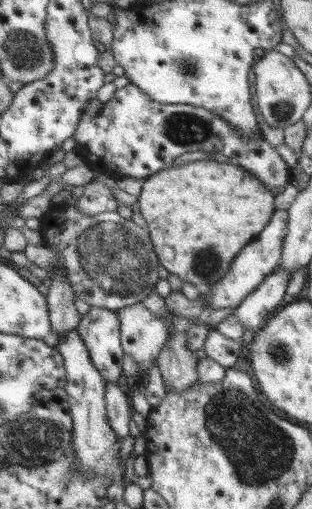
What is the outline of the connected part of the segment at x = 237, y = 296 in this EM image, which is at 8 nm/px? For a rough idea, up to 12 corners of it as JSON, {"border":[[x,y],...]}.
{"border":[[275,210],[212,284],[208,307],[232,309],[279,267],[288,212]]}

